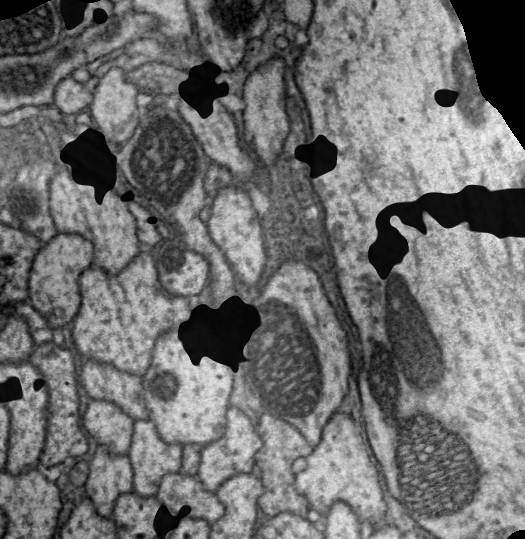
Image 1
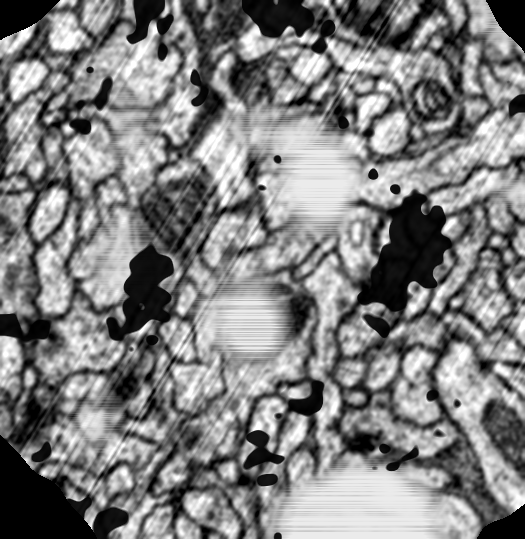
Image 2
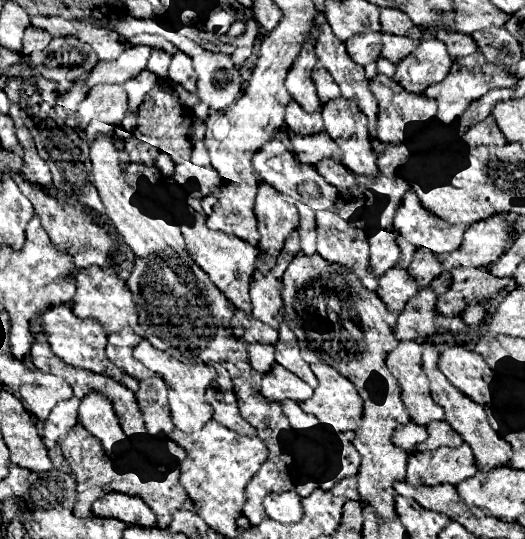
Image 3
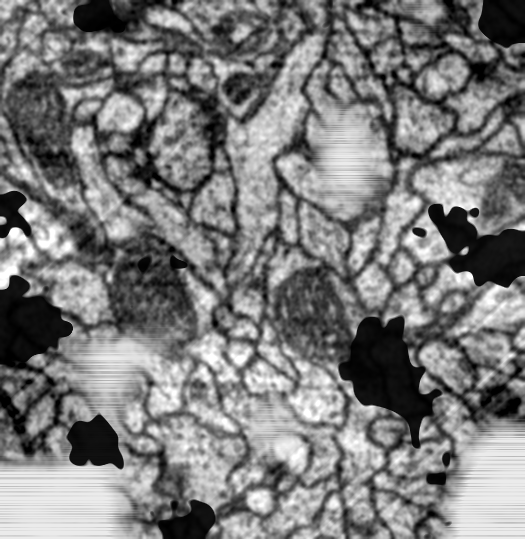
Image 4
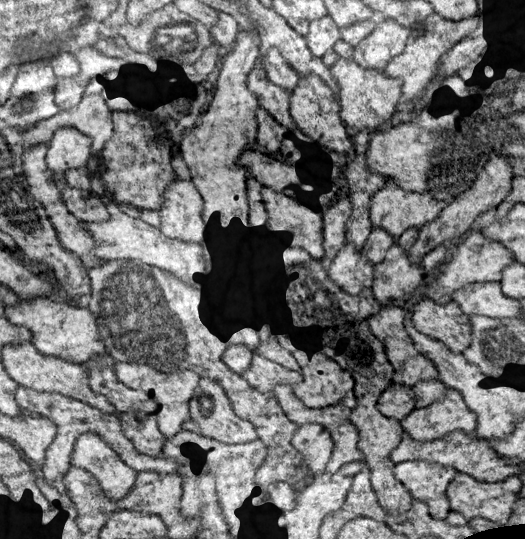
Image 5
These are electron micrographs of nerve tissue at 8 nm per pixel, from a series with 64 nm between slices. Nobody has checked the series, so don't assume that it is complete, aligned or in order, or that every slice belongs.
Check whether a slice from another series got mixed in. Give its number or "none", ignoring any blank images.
1

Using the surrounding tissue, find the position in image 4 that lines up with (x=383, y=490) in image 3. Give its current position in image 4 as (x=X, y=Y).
(x=364, y=483)

